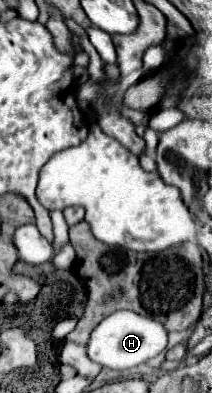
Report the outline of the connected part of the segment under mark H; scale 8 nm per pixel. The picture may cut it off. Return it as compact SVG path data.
M116 310L110 316L106 316L92 332L88 358L92 362L98 362L104 368L112 370L126 370L138 364L148 362L150 358L156 358L168 344L168 334L160 322L150 322L150 318L134 314L130 310Z

